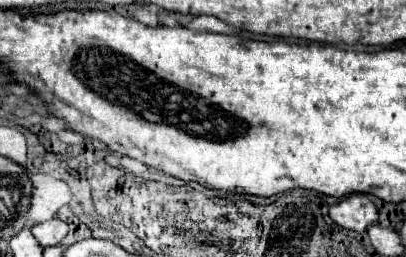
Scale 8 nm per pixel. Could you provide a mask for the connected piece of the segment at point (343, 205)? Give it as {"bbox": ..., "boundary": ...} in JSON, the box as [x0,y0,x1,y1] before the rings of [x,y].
{"bbox":[329,195,377,233],"boundary":[[[351,195],[337,205],[331,205],[329,217],[345,229],[363,233],[369,225],[377,223],[377,209],[365,195]]]}

